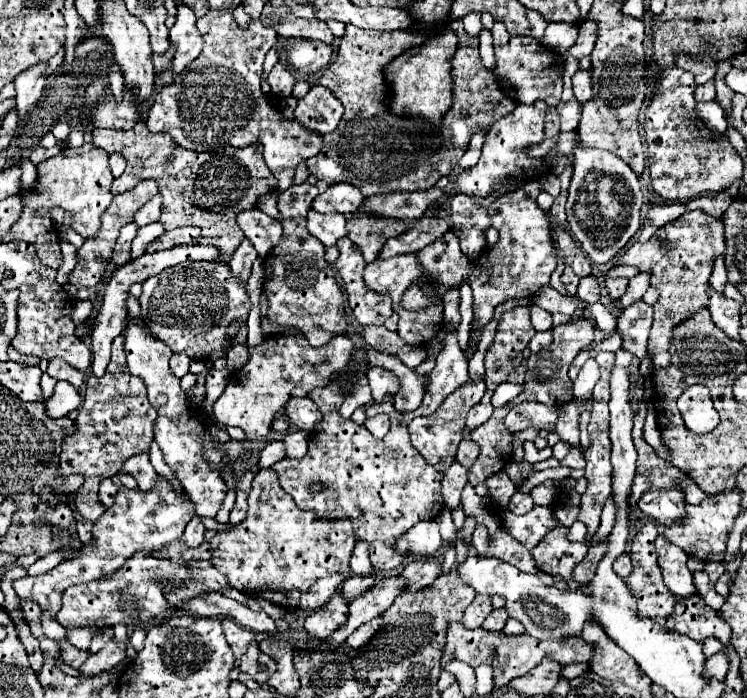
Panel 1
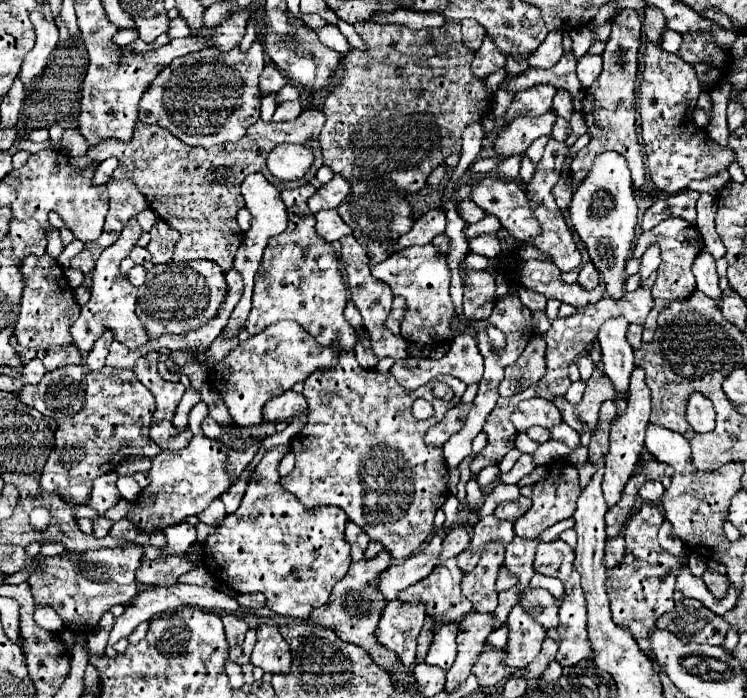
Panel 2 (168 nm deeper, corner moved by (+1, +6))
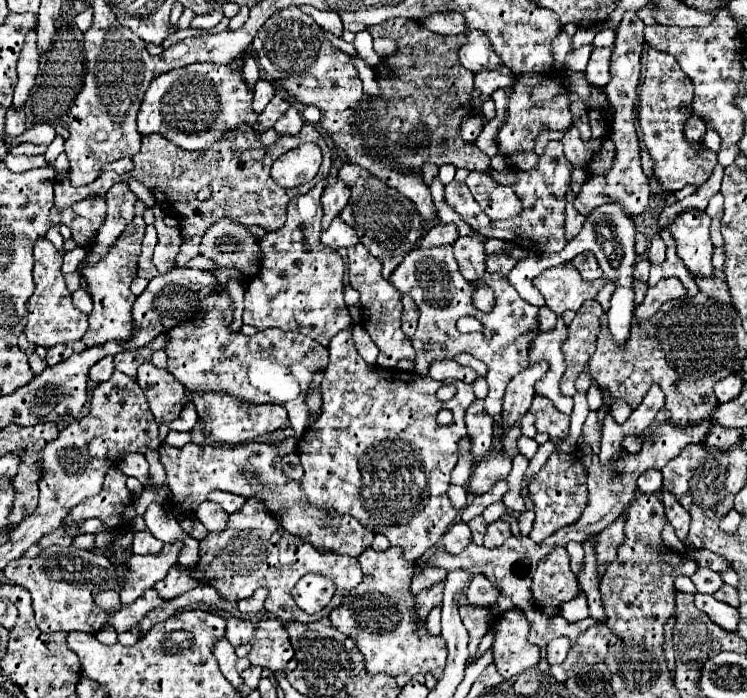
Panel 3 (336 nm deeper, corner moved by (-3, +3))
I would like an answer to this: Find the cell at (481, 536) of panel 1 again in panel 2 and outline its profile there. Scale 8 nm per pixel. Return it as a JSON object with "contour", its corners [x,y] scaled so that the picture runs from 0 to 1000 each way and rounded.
{"contour":[[[665,693],[649,713],[647,725],[641,728],[641,739],[652,739],[652,736],[660,736],[660,731],[671,722],[671,719],[684,719],[684,716],[692,716],[697,708],[695,708],[695,696],[692,693]]]}

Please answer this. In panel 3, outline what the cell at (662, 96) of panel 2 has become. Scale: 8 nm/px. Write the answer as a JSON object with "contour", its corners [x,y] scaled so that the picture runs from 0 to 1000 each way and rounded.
{"contour":[[[869,70],[853,153],[855,179],[863,211],[869,213],[869,222],[874,228],[874,248],[885,262],[885,268],[893,274],[909,274],[920,262],[933,268],[941,265],[960,236],[960,219],[949,216],[941,205],[922,205],[920,196],[914,193],[914,182],[920,170],[928,165],[925,148],[928,148],[928,119],[912,102],[909,90],[896,76]]]}

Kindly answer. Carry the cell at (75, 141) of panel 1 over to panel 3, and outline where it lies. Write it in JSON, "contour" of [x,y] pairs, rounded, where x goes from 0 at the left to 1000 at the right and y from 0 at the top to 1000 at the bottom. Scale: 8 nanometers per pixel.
{"contour":[[[29,205],[21,211],[17,211],[13,213],[13,218],[20,222],[35,222],[35,223],[43,223],[43,222],[52,222],[59,221],[63,211],[54,208],[44,208],[41,205]]]}

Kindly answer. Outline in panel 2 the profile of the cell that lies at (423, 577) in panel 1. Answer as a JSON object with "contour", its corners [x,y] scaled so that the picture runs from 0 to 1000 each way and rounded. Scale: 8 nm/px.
{"contour":[[[622,754],[604,756],[601,765],[593,774],[593,799],[590,799],[590,805],[598,802],[598,799],[606,799],[612,794],[617,794],[628,782],[628,774],[631,771],[628,771],[628,762],[625,762]]]}

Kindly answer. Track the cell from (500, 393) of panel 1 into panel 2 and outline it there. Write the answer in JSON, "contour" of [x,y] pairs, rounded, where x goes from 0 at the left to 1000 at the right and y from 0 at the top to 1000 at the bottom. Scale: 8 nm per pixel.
{"contour":[[[714,481],[695,516],[676,527],[676,542],[668,550],[668,564],[687,567],[700,562],[703,556],[714,553],[730,536],[730,530],[730,487]]]}

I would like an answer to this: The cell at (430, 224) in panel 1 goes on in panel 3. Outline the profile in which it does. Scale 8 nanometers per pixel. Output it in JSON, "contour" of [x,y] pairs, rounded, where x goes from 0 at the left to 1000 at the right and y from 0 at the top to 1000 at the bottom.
{"contour":[[[585,319],[582,325],[577,325],[572,331],[572,337],[564,342],[561,354],[585,354],[585,351],[604,351],[609,348],[609,342],[614,340],[612,325],[606,319],[596,322],[596,319]]]}

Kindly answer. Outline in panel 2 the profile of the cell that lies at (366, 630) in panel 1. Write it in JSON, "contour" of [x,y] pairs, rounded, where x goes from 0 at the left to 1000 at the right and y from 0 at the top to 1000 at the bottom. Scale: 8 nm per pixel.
{"contour":[[[537,860],[521,862],[507,888],[505,914],[507,920],[513,920],[515,928],[534,937],[542,963],[553,963],[556,957],[556,926],[566,888],[569,888],[566,865],[545,865]]]}

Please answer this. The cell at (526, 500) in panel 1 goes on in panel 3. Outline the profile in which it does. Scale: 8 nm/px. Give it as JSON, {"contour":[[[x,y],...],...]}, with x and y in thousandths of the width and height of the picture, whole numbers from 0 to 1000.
{"contour":[[[700,732],[700,735],[695,735],[692,752],[695,752],[695,761],[697,761],[697,766],[705,766],[705,764],[711,761],[714,744],[716,744],[716,735],[714,735],[714,732]]]}

